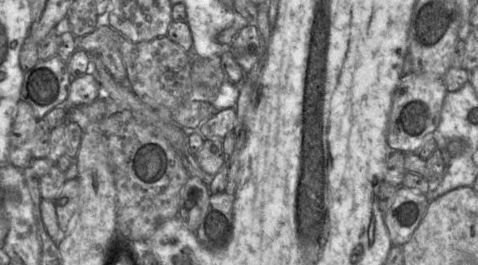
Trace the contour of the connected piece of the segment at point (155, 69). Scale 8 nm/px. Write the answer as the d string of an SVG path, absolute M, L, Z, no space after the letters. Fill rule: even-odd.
M99 25L81 37L76 37L76 48L86 52L97 51L102 44L118 44L125 64L129 87L134 94L151 108L177 108L185 100L213 102L225 81L221 56L194 57L167 35L150 41L134 43L110 25Z

